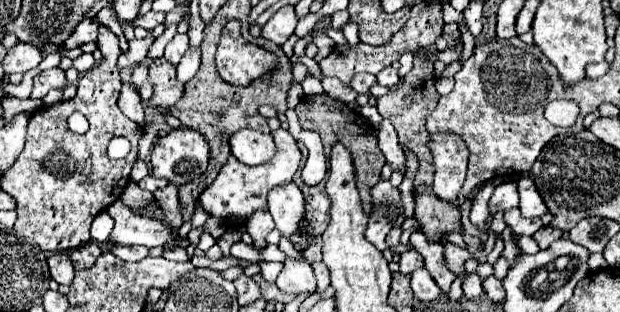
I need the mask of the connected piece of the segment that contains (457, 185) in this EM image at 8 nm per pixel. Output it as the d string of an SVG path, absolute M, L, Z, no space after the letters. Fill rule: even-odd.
M446 134L430 136L430 148L434 152L434 164L436 164L432 190L442 202L456 204L466 178L468 148L464 140L458 140L458 136L446 136Z

